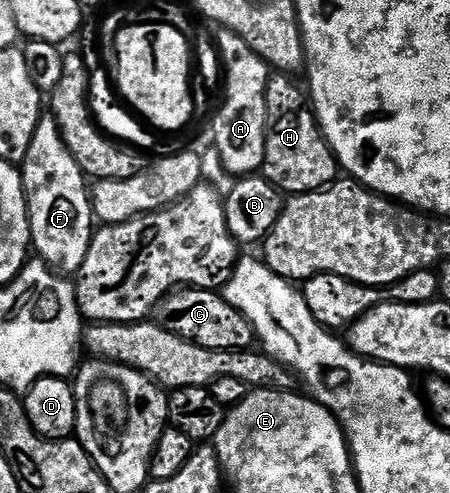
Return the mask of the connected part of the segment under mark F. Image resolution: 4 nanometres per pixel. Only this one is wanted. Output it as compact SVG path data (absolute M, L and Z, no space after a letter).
M52 116L41 117L35 128L35 136L31 136L31 148L27 148L27 156L25 161L20 163L19 169L29 209L29 236L36 257L62 275L76 275L87 256L89 245L95 233L93 200L87 176L79 168L75 156L71 156L71 148L67 148L56 118Z

